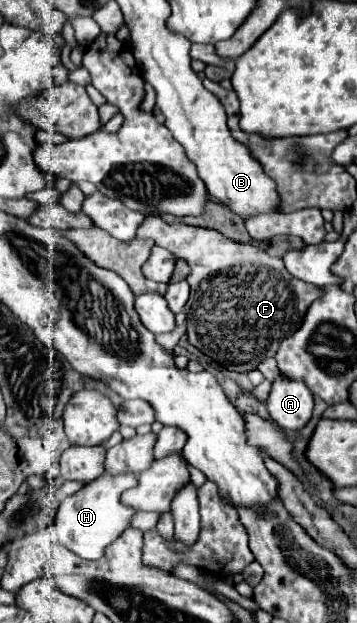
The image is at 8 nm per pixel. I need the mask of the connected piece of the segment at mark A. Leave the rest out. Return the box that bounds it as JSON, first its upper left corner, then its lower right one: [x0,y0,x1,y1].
[267,375,313,429]

